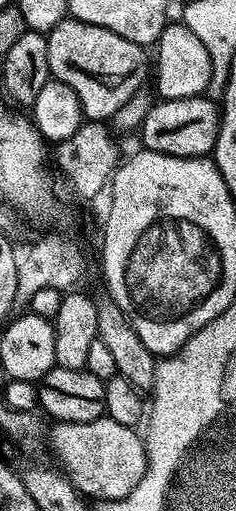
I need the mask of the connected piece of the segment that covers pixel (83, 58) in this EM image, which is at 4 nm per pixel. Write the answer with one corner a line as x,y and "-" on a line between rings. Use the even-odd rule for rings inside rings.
67,18
60,21
53,30
46,36
48,42
48,66
50,67
50,75
55,80
64,82
64,86
72,86
72,90
76,90
76,98
80,98
80,106
82,107
83,117
90,122
106,122
109,121
112,114
116,114
116,110
120,110
120,106
124,106
124,102
128,102
137,92
143,91
145,82
148,80
148,56
146,60
147,49
143,45
136,42
128,42
128,38
120,38
120,34
112,34
112,30
104,30
104,26
92,26
88,22
80,22
73,18

